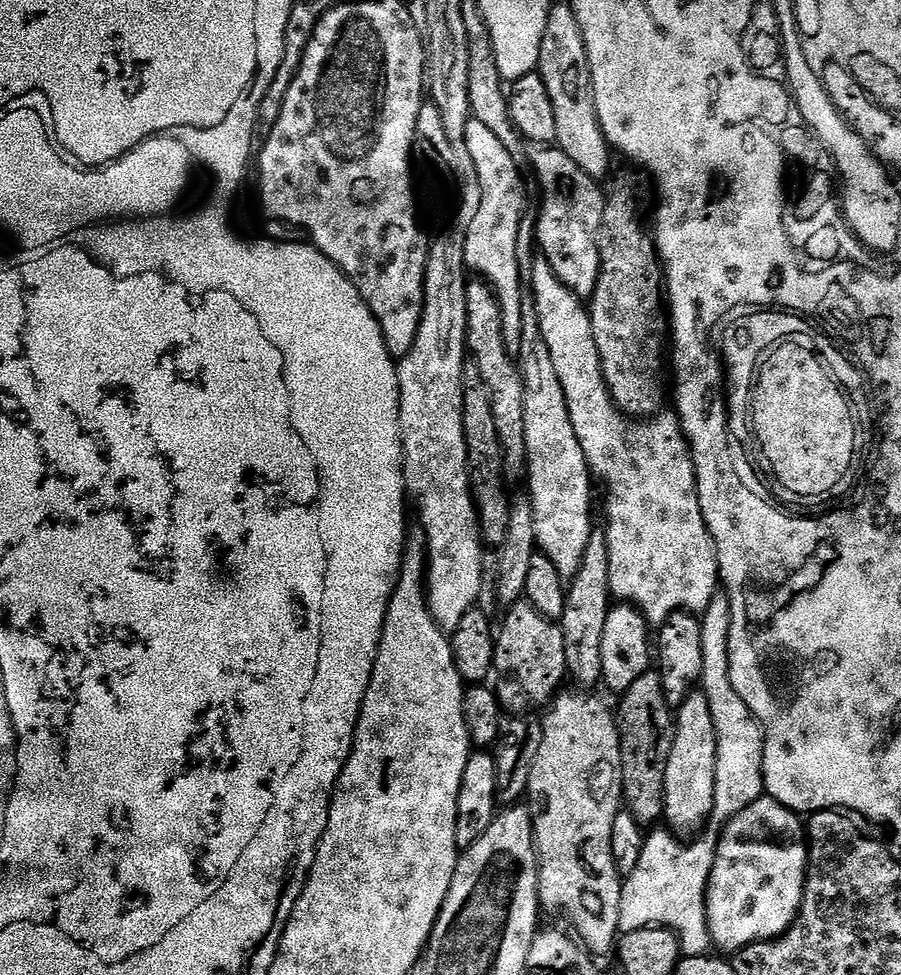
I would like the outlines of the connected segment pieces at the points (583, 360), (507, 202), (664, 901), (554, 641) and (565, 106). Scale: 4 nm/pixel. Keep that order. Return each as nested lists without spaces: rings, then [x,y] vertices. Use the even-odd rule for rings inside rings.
[[[543,258],[537,259],[533,263],[530,281],[532,281],[530,293],[537,308],[538,326],[541,327],[541,336],[546,342],[547,349],[550,350],[550,357],[551,361],[554,362],[555,373],[558,374],[558,380],[561,382],[562,391],[565,394],[570,423],[574,426],[574,435],[578,438],[582,453],[585,454],[585,460],[588,463],[591,475],[597,481],[600,479],[604,483],[604,496],[608,499],[608,505],[604,508],[605,524],[604,529],[602,529],[602,535],[608,547],[610,590],[613,597],[617,601],[634,605],[642,613],[649,625],[652,626],[666,623],[676,612],[703,614],[710,606],[712,597],[717,595],[718,585],[720,584],[720,567],[716,561],[716,548],[712,544],[708,527],[702,518],[700,499],[696,493],[696,471],[694,470],[694,462],[692,461],[692,450],[684,438],[684,431],[680,426],[679,417],[674,414],[669,414],[669,416],[657,414],[651,418],[629,418],[625,416],[613,402],[612,395],[608,393],[608,387],[604,382],[602,366],[598,358],[598,346],[594,346],[594,330],[590,326],[590,318],[588,317],[588,309],[585,303],[577,299],[568,288],[562,286],[562,282],[558,282],[554,270],[550,270],[550,266]]]
[[[471,119],[465,130],[465,142],[481,182],[481,201],[477,213],[467,221],[468,229],[462,233],[464,258],[467,267],[483,278],[496,292],[500,303],[502,334],[508,352],[516,354],[522,342],[522,288],[520,264],[515,256],[515,240],[524,205],[524,184],[520,181],[521,165],[516,164],[510,152],[482,122]]]
[[[652,830],[647,833],[644,845],[642,846],[642,858],[638,858],[638,866],[634,866],[634,870],[624,880],[624,889],[622,890],[622,906],[620,907],[620,930],[621,933],[633,932],[634,930],[642,930],[643,928],[669,928],[675,932],[680,940],[680,951],[684,956],[707,956],[712,948],[712,939],[710,938],[710,930],[708,929],[708,919],[706,918],[706,898],[708,897],[708,879],[712,873],[714,866],[714,858],[716,857],[716,845],[718,843],[715,835],[701,834],[691,842],[685,842],[683,839],[677,838],[671,831],[656,832],[660,830]]]
[[[527,602],[513,604],[507,609],[504,621],[498,624],[498,631],[494,639],[496,649],[494,650],[494,662],[492,663],[492,676],[496,684],[494,691],[499,700],[500,707],[508,714],[532,714],[545,706],[551,705],[561,691],[560,683],[568,676],[566,666],[566,642],[562,638],[562,630],[559,623],[548,620],[538,614],[534,606]]]
[[[567,2],[552,5],[546,22],[546,34],[542,38],[538,74],[542,82],[546,82],[546,94],[550,94],[550,102],[554,106],[554,118],[558,122],[556,144],[570,154],[570,158],[574,158],[586,174],[603,178],[612,168],[614,152],[598,122],[586,46],[578,20]]]

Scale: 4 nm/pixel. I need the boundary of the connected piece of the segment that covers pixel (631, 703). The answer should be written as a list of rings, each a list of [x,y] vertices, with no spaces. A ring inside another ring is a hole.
[[[650,670],[619,697],[620,709],[615,709],[616,729],[620,732],[622,754],[623,807],[638,822],[642,830],[659,825],[664,818],[664,787],[666,762],[674,742],[676,722],[674,709],[666,702],[659,671]]]

